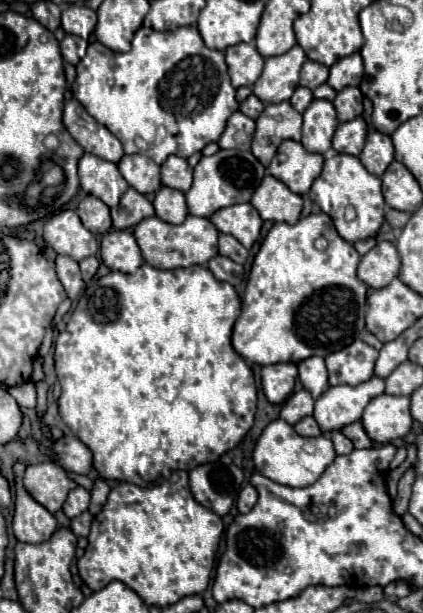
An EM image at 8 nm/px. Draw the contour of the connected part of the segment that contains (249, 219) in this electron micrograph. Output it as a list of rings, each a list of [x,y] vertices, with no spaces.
[[[240,203],[220,209],[216,211],[216,215],[210,217],[210,221],[216,225],[220,233],[234,235],[246,249],[254,245],[262,229],[262,219],[258,211],[252,207],[252,203]]]

